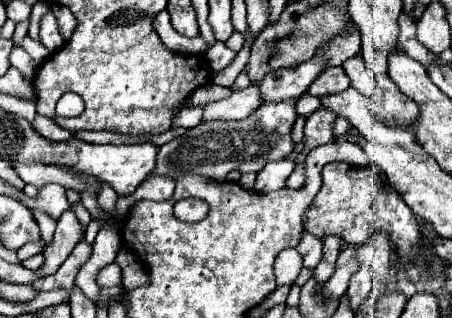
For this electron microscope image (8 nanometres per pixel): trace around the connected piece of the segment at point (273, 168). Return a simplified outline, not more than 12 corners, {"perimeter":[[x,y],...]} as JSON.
{"perimeter":[[296,161],[268,163],[258,173],[260,193],[286,187]]}

